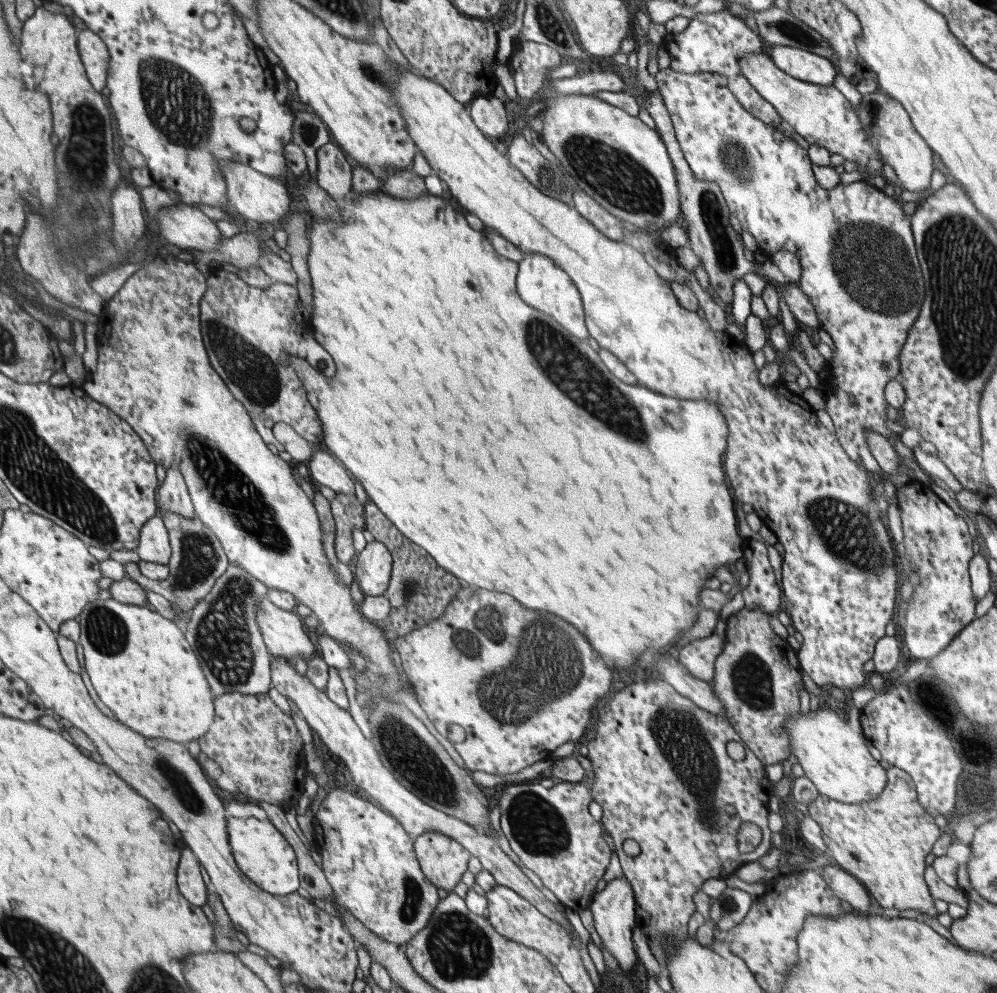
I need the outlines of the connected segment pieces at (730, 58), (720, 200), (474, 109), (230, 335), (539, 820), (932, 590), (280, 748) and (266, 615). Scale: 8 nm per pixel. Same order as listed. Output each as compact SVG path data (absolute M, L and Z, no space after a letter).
M726 8L714 13L696 14L689 20L686 29L680 33L666 33L663 38L665 49L670 54L671 69L684 74L718 73L729 78L729 87L736 100L756 118L766 124L779 127L781 123L777 110L749 83L739 65L739 58L745 54L767 51L767 44L761 36L751 30L744 21L734 16Z
M657 89L646 94L644 101L646 101L646 104L644 104L645 112L650 113L650 116L655 120L656 130L666 145L672 164L676 164L674 170L676 171L676 180L681 196L682 216L689 222L687 231L690 239L689 244L694 254L701 260L700 266L706 272L709 278L708 284L712 285L716 296L724 303L731 304L734 283L742 279L748 272L763 276L766 280L773 280L775 284L792 283L776 266L774 259L768 257L762 264L754 267L753 262L746 258L741 234L736 232L730 223L731 212L725 202L721 188L712 181L698 180L693 175L676 138L671 116L660 98L660 91Z
M477 97L471 101L470 108L475 124L488 136L499 139L508 130L510 114L498 98Z
M222 268L212 270L207 278L207 292L204 304L200 304L200 312L204 312L204 340L208 344L208 357L212 356L212 364L216 364L216 373L228 380L228 388L251 415L255 428L267 444L273 444L283 450L272 434L272 426L277 422L289 424L299 435L308 442L318 442L323 438L323 424L319 413L308 400L307 389L299 378L290 361L288 366L280 364L280 355L286 353L288 359L303 359L324 376L336 374L336 364L331 353L318 341L308 334L305 322L294 322L294 310L298 302L298 289L284 282L271 283L267 288L253 287L242 280L236 273L227 273Z
M585 753L576 759L584 768L586 778L582 781L556 781L553 788L544 788L540 783L508 786L498 798L498 807L501 830L522 865L530 868L566 908L579 911L591 905L613 852L602 838L601 822L596 822L588 812L594 767Z
M911 480L897 489L896 493L899 509L901 510L902 528L907 558L910 561L910 570L919 576L920 585L914 586L912 599L903 605L906 607L906 615L899 625L904 631L904 645L915 658L932 659L939 655L951 642L962 628L968 626L976 618L976 600L972 592L969 576L969 564L975 555L972 549L972 537L968 531L968 524L964 519L932 489L930 485L919 480Z
M231 692L220 696L220 700L216 700L215 708L218 718L216 728L212 728L209 734L202 737L197 745L197 750L212 756L220 764L230 787L241 792L251 801L261 805L269 803L282 807L291 813L296 799L301 796L304 790L307 766L300 758L300 750L302 750L302 756L305 751L302 748L302 736L298 734L290 715L282 712L270 700L268 693L249 695Z
M265 597L260 601L256 618L273 656L282 656L292 663L297 658L308 660L316 656L316 646L302 630L296 612L288 612Z

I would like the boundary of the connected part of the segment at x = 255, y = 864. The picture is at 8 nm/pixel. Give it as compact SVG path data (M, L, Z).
M228 818L228 836L239 869L261 889L276 896L291 895L300 886L296 854L284 835L268 820Z

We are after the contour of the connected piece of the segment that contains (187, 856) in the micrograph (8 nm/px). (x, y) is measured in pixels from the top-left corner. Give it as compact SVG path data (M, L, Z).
M187 847L183 851L183 859L180 859L177 876L180 892L191 901L192 905L201 907L206 904L200 866L198 866L198 860L194 858L194 853Z

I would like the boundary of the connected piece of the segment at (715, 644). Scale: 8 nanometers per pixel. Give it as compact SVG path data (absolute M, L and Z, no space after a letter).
M713 634L708 638L690 641L679 651L679 661L688 669L690 674L704 682L713 682L715 662L724 650L724 640Z

